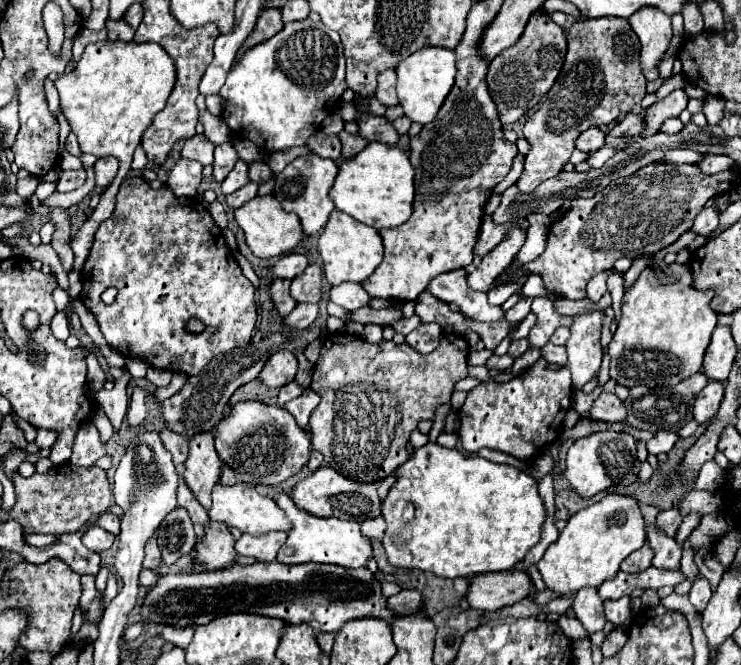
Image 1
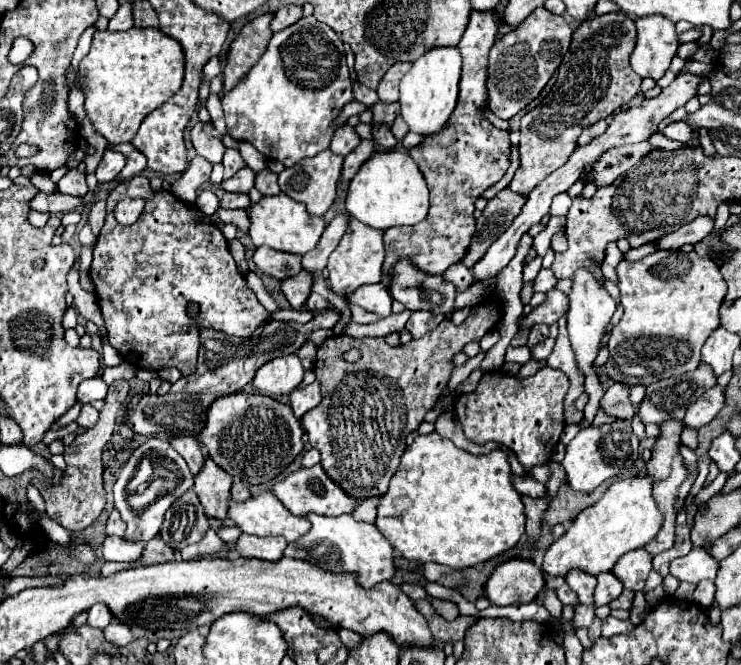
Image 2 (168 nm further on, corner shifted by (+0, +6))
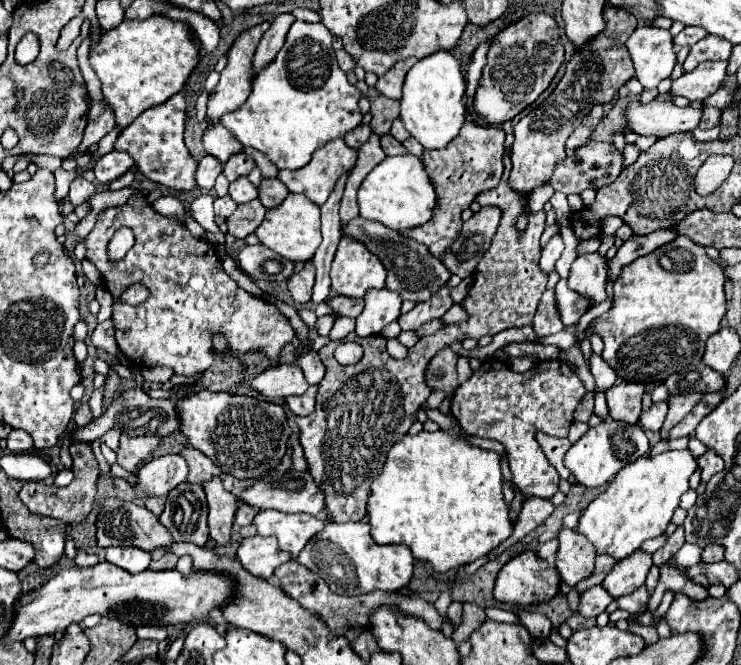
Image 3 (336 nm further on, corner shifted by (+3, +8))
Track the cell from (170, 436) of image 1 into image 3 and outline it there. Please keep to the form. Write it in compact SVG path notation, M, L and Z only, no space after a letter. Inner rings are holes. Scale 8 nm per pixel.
M184 448L180 454L186 458L188 468L190 468L188 482L204 484L204 482L214 478L214 464L212 464L212 460L208 460L208 456L204 456L200 450Z

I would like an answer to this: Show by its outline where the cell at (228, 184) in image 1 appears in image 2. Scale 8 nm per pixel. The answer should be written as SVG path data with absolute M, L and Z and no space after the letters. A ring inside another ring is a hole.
M245 166L243 170L239 170L229 180L223 180L221 186L225 192L249 192L253 188L253 178L255 178L255 172Z

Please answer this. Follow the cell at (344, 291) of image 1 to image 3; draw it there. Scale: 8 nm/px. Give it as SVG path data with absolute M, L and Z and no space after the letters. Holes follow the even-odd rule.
M388 288L382 290L370 290L364 296L366 308L356 318L356 334L358 336L376 336L386 324L398 320L402 300L398 292L392 292Z

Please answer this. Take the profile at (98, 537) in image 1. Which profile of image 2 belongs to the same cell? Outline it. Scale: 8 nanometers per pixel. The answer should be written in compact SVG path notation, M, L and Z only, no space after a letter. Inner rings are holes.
M107 536L103 542L103 558L105 560L115 560L115 562L131 562L139 560L143 552L143 544L135 542L125 542L119 536Z

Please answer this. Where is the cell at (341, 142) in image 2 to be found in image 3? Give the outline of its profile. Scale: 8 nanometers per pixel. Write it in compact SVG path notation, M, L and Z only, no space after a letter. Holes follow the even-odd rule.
M360 124L358 128L354 128L352 132L348 132L348 136L344 136L344 142L350 146L350 148L360 148L372 134L372 128L370 124Z

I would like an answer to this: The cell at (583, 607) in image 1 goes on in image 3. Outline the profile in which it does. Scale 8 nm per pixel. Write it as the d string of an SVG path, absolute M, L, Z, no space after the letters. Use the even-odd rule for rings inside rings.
M562 528L558 534L558 554L556 554L556 568L562 580L568 586L576 586L580 580L592 576L594 572L594 558L596 550L580 532Z

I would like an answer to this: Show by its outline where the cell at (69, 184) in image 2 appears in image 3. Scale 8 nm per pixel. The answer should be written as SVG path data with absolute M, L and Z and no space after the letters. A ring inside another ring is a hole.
M76 178L76 180L70 184L70 194L68 194L68 198L70 198L70 202L72 202L74 206L80 206L80 204L88 202L88 198L90 198L94 192L96 192L96 188L94 188L92 182L88 182L88 180L84 180L84 178Z

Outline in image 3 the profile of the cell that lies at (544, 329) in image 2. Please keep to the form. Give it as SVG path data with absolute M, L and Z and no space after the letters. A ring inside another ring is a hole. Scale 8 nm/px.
M550 288L550 290L546 290L546 292L542 294L542 300L540 300L540 304L538 304L538 310L536 310L532 328L534 328L534 332L536 332L540 338L564 330L564 324L562 324L562 320L560 320L560 314L556 312L554 288Z

